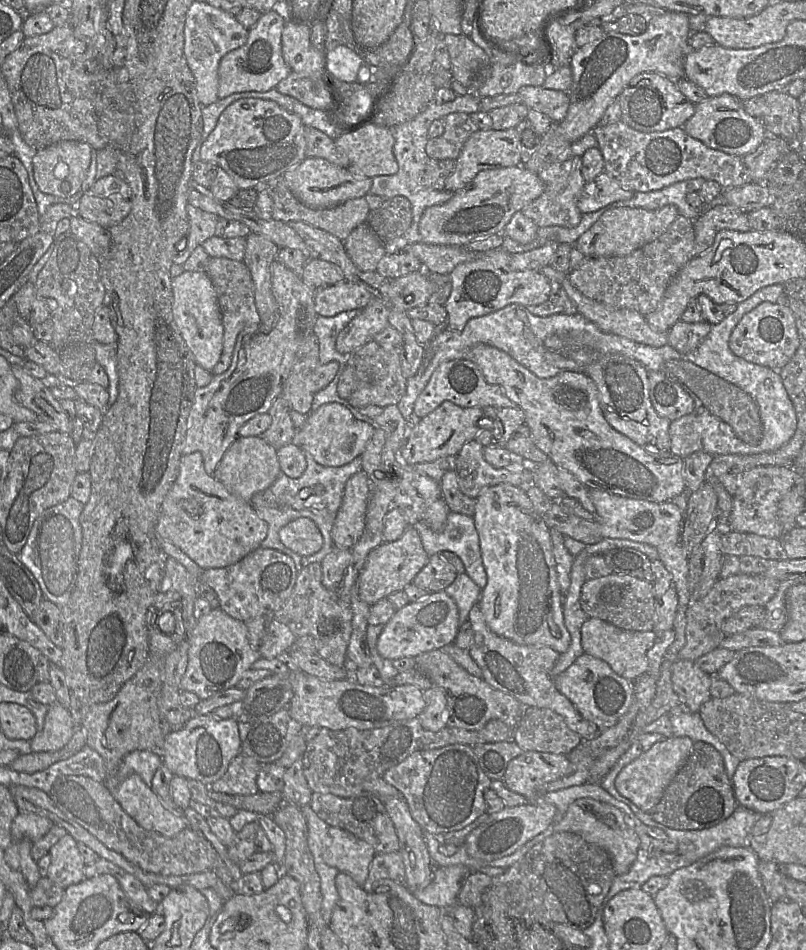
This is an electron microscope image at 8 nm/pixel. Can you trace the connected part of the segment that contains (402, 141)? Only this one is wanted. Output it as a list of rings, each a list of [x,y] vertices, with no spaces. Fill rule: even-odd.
[[[469,91],[463,96],[457,95],[453,101],[446,102],[444,104],[438,104],[434,101],[413,119],[405,123],[389,127],[389,130],[395,140],[393,154],[398,163],[398,172],[394,175],[381,175],[372,178],[372,186],[369,194],[377,195],[381,197],[383,201],[395,196],[406,197],[412,207],[412,224],[402,236],[392,239],[384,244],[386,254],[397,254],[402,252],[408,245],[421,243],[418,226],[424,211],[431,206],[446,203],[454,194],[453,192],[445,189],[437,191],[423,185],[424,170],[430,160],[426,153],[426,144],[429,139],[428,129],[431,123],[434,120],[443,119],[450,113],[464,112],[472,114],[478,111],[480,111],[480,97],[475,94],[475,92]]]

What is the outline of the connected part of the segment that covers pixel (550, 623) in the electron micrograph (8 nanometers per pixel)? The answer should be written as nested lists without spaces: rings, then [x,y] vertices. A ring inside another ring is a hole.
[[[501,483],[485,488],[476,498],[474,523],[487,574],[479,606],[489,629],[520,645],[548,646],[565,652],[571,636],[563,620],[550,529],[534,510],[525,487]]]

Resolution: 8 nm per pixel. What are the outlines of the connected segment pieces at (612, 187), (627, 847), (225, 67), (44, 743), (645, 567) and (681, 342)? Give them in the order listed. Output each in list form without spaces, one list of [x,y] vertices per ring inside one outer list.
[[[603,171],[592,182],[584,185],[578,208],[582,215],[588,214],[609,204],[628,200],[634,194],[635,192],[624,189],[614,177]]]
[[[581,798],[572,802],[563,818],[554,823],[554,832],[571,832],[581,835],[587,842],[595,844],[606,850],[611,859],[616,876],[625,874],[637,857],[640,838],[634,829],[626,822],[624,813],[618,808],[594,800]]]
[[[272,9],[262,14],[249,29],[247,42],[222,57],[218,70],[219,99],[238,92],[266,92],[289,76],[292,71],[283,59],[281,47],[282,31],[286,22],[279,10]]]
[[[55,701],[48,706],[43,729],[30,740],[32,752],[62,749],[70,741],[75,728],[69,709]]]
[[[614,548],[603,553],[603,557],[613,573],[630,575],[651,583],[655,580],[651,560],[636,549]]]
[[[676,322],[667,332],[668,345],[676,351],[686,354],[696,349],[707,337],[712,325],[701,323]]]

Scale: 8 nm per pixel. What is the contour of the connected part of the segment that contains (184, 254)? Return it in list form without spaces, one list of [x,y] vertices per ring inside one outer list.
[[[187,204],[186,211],[190,229],[183,246],[179,246],[179,252],[173,260],[173,263],[178,265],[184,264],[196,247],[202,246],[207,239],[215,235],[219,220],[217,215],[189,204]]]

